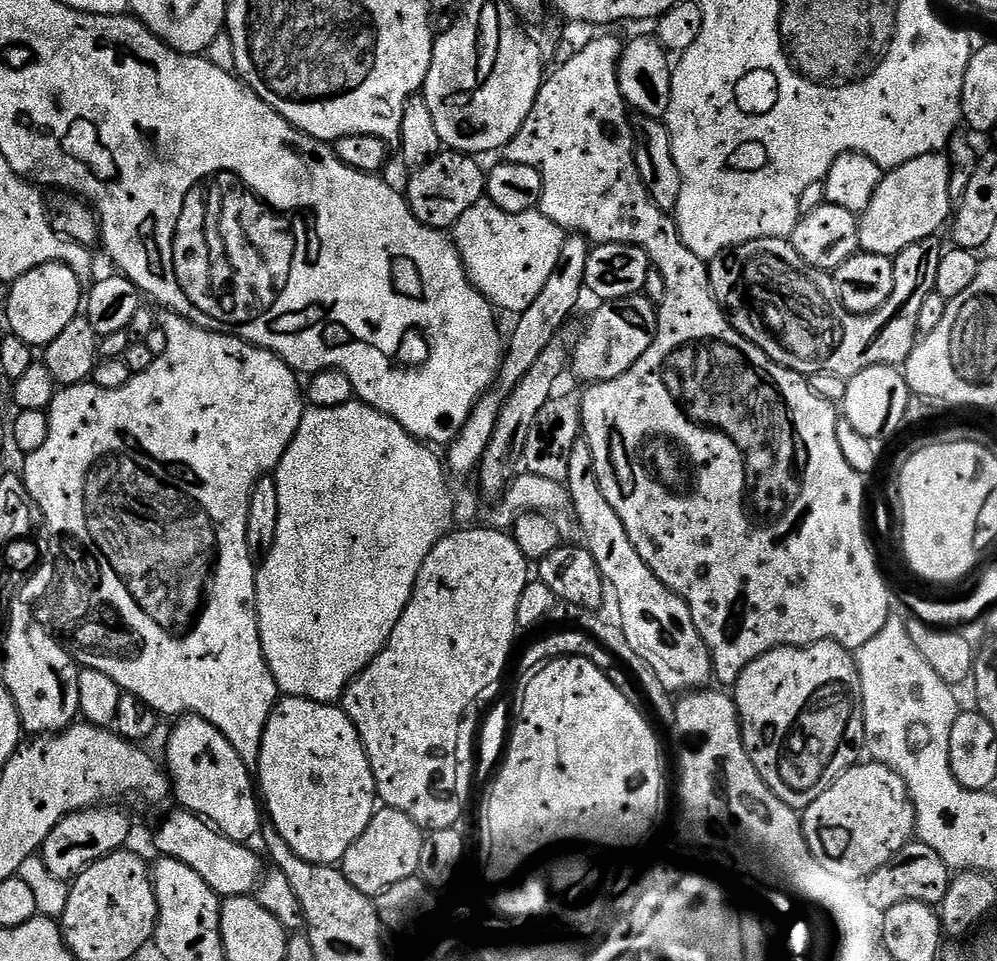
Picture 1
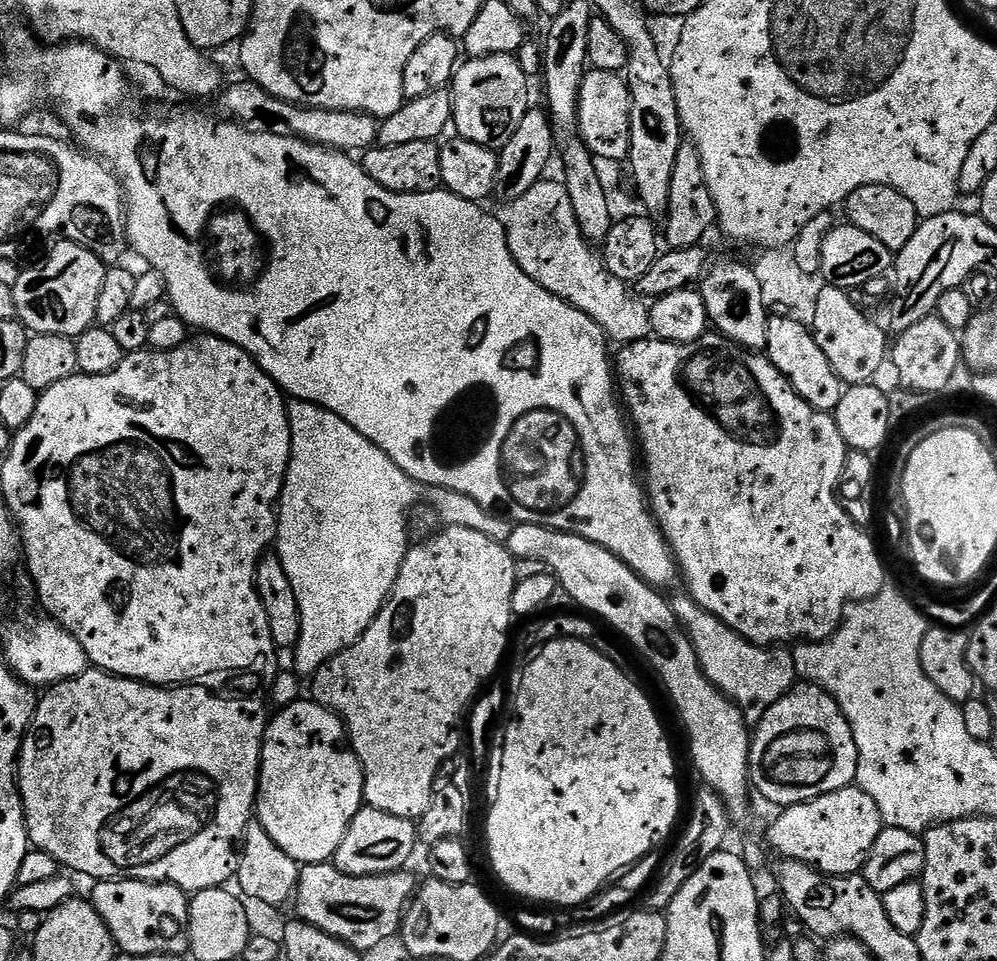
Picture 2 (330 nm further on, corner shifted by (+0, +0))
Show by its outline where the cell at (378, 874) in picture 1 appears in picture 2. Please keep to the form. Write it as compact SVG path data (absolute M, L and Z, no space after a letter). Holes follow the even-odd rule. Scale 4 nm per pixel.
M363 807L346 830L346 838L342 838L342 846L338 846L334 863L337 870L347 876L384 876L388 872L398 872L418 848L418 828L406 818L394 818L394 814L386 814L382 810Z

